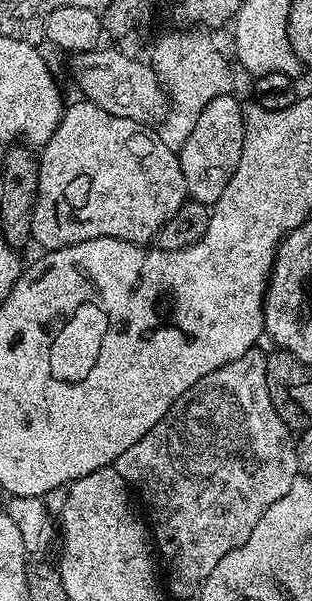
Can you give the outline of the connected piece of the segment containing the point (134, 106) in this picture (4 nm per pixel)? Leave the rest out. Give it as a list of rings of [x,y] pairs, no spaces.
[[[83,50],[79,54],[71,54],[71,74],[79,85],[79,90],[86,101],[97,104],[97,108],[105,108],[105,112],[113,112],[113,116],[125,116],[125,120],[137,120],[148,124],[162,123],[167,115],[167,91],[159,77],[155,75],[155,67],[146,61],[138,62],[119,50]]]

